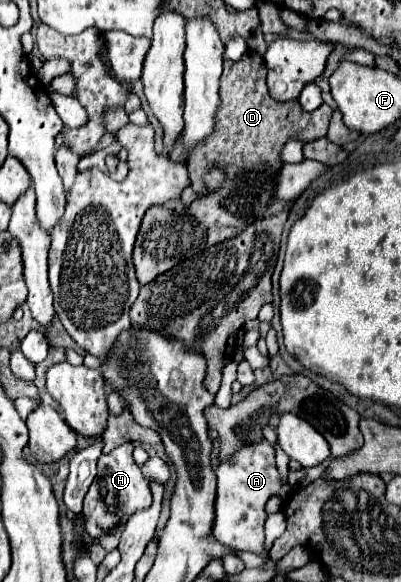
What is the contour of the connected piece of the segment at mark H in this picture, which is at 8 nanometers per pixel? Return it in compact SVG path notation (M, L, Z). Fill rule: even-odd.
M123 443L109 455L101 455L97 463L97 477L85 495L83 513L87 513L87 535L91 539L101 539L113 533L115 527L129 521L131 513L151 507L151 487L141 475L141 467L133 461L133 443Z

